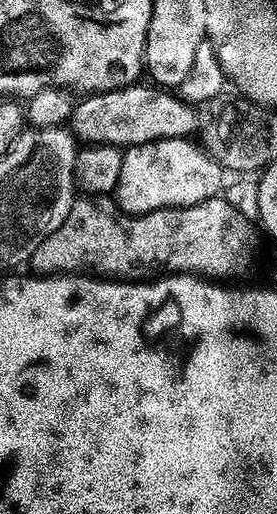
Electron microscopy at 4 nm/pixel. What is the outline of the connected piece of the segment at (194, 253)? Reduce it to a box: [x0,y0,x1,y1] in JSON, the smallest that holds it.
[28,196,259,282]

